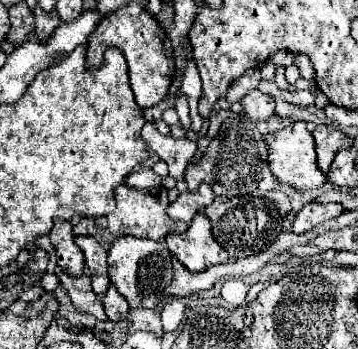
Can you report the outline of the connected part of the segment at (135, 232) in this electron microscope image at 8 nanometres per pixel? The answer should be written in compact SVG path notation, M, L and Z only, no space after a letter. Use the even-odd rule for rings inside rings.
M125 184L117 186L115 190L115 200L117 200L117 210L101 216L101 218L81 218L75 226L73 226L73 234L75 236L91 236L95 238L99 244L109 246L115 238L119 236L137 236L137 238L151 238L151 240L161 240L167 232L173 232L173 220L167 216L167 190L163 186L153 188L153 190L133 190ZM95 224L95 228L93 228Z

